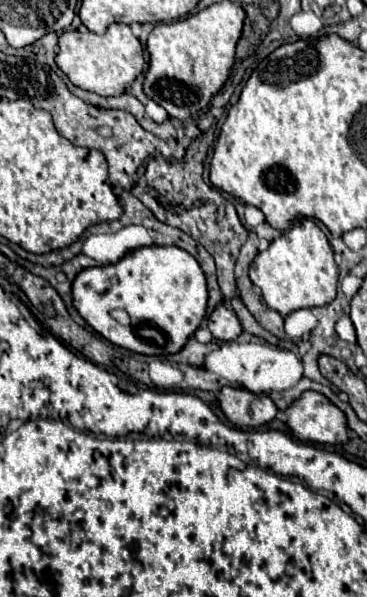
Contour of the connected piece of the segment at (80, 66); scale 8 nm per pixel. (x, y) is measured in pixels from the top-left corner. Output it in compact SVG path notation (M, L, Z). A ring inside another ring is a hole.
M110 24L106 34L94 34L90 30L64 32L58 38L60 52L56 56L58 68L68 76L68 80L88 92L100 96L120 96L142 72L144 72L144 54L140 40L132 34L128 24Z

